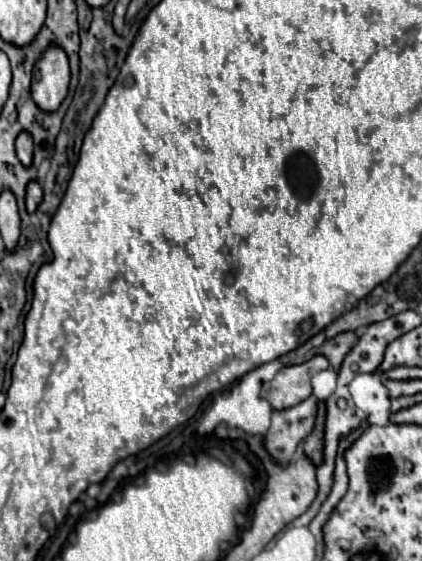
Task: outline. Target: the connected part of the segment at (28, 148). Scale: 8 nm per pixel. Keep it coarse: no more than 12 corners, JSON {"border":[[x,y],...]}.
{"border":[[26,130],[16,138],[16,152],[22,164],[32,162],[32,136]]}

